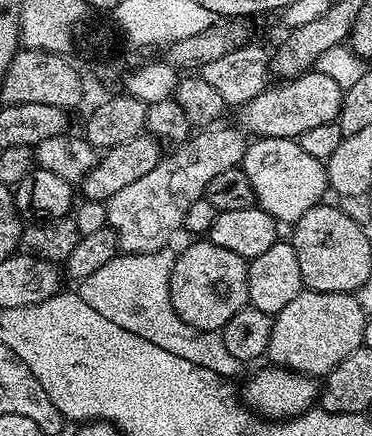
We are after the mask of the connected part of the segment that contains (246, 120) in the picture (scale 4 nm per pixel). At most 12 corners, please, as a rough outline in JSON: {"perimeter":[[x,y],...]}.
{"perimeter":[[309,69],[239,107],[256,139],[339,120],[345,88]]}

